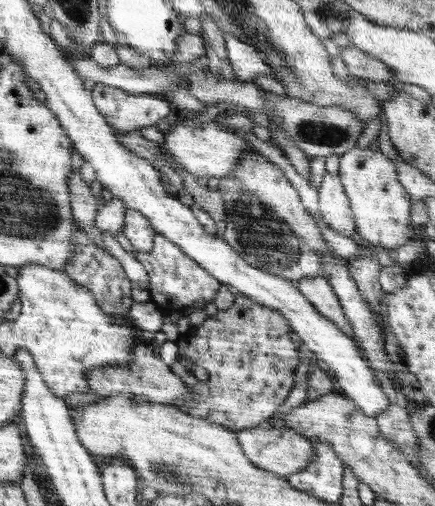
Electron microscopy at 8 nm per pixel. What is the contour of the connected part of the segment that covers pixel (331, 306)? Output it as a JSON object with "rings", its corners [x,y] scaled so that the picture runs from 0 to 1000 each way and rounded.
{"rings":[[[724,545],[687,553],[685,573],[724,605],[736,621],[759,628],[759,634],[777,644],[777,650],[805,666],[807,674],[816,678],[825,702],[832,711],[844,717],[844,725],[857,733],[857,741],[871,751],[880,775],[890,775],[890,761],[880,761],[880,745],[871,745],[876,733],[867,733],[853,725],[853,715],[844,711],[839,696],[825,688],[825,676],[816,674],[811,666],[811,646],[793,626],[786,613],[779,589],[770,583],[766,569],[754,561],[754,555],[743,545]]]}

